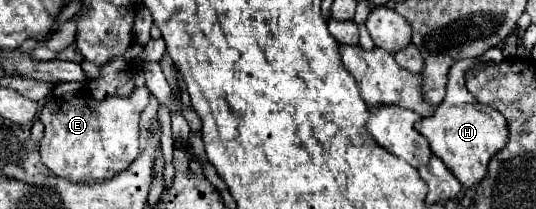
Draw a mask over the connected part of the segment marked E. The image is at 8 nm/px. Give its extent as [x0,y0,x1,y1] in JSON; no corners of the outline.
[40,87,148,183]

